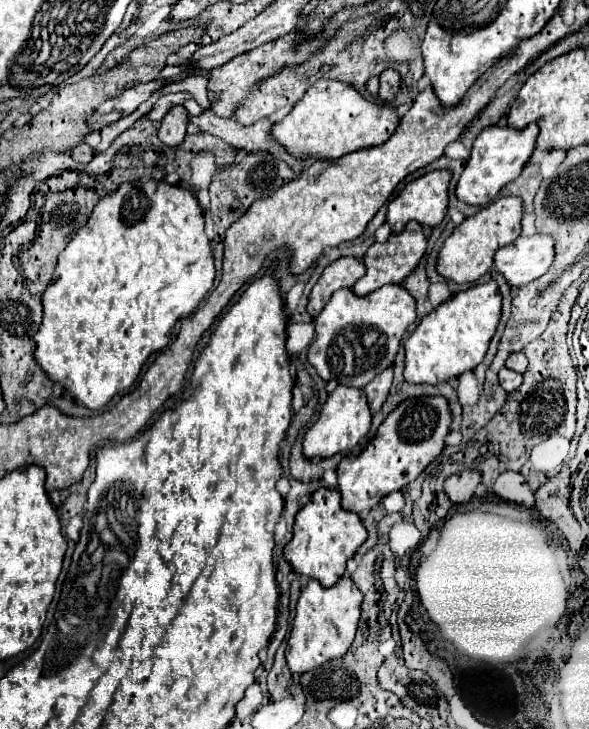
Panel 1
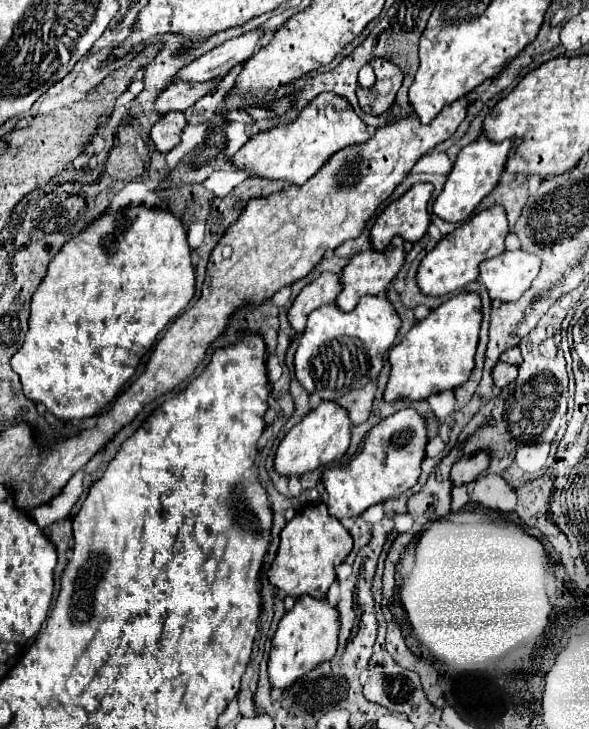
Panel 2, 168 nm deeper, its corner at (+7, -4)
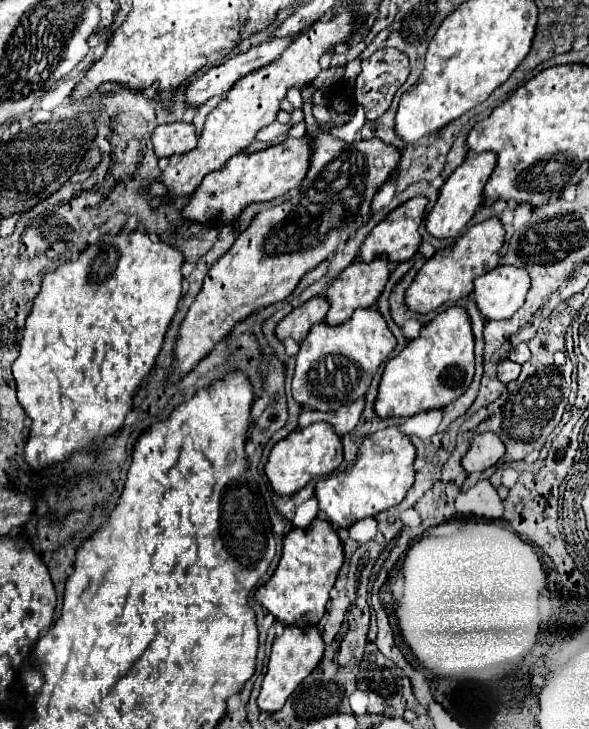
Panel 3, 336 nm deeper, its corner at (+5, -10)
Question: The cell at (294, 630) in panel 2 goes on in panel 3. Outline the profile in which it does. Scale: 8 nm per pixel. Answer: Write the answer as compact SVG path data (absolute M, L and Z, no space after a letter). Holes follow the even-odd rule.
M287 625L285 631L273 641L273 649L269 655L269 665L267 665L267 675L261 685L261 693L257 699L257 705L261 711L275 713L279 711L287 697L295 691L295 687L321 663L325 653L325 641L323 641L323 631L317 625L309 627L297 627L297 625Z

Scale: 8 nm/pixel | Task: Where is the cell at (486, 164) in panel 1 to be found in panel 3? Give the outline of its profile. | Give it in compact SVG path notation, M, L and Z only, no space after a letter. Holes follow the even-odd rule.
M487 151L487 153L473 153L467 155L465 161L449 175L449 179L445 181L445 185L439 191L439 199L433 205L433 209L427 213L427 231L435 237L457 237L459 231L471 221L471 217L475 215L477 207L483 203L483 187L487 183L487 179L491 177L493 169L495 169L497 157Z

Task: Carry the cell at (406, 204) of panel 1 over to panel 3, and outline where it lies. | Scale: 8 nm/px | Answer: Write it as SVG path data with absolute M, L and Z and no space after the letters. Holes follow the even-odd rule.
M413 197L409 201L405 201L403 205L399 205L397 209L393 209L373 231L371 235L367 235L367 239L363 241L361 247L361 259L363 261L373 261L375 257L387 255L391 263L403 263L407 259L411 259L421 245L421 233L419 227L423 223L425 217L425 207L427 207L427 199L425 197Z

